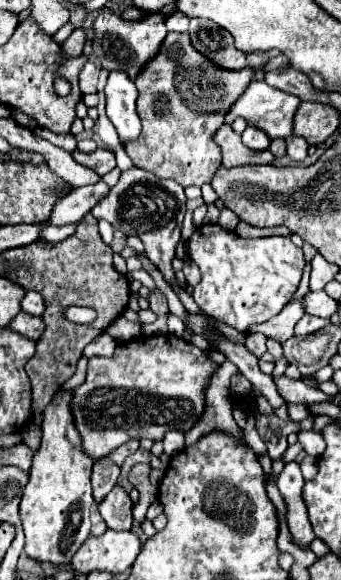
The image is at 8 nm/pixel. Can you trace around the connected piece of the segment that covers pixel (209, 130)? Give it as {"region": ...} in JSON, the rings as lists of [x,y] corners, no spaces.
{"region":[[[168,33],[158,53],[140,69],[134,81],[140,93],[136,101],[136,111],[142,121],[142,133],[136,141],[128,141],[124,147],[130,159],[134,161],[134,165],[150,173],[156,173],[158,177],[174,179],[182,187],[188,187],[188,185],[200,187],[204,183],[210,183],[216,169],[222,165],[222,151],[220,151],[220,145],[216,145],[214,135],[222,127],[228,115],[228,109],[248,89],[252,77],[254,77],[252,67],[244,67],[240,71],[222,69],[220,65],[216,65],[214,61],[198,53],[192,47],[188,33]]]}

